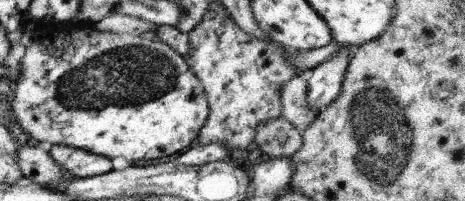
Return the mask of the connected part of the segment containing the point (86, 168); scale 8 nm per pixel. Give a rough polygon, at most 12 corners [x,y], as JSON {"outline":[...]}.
{"outline":[[66,145],[49,152],[75,178],[110,172],[105,156]]}

